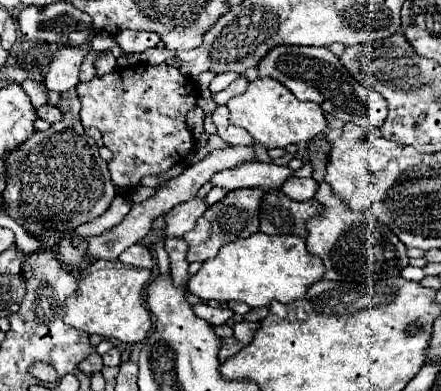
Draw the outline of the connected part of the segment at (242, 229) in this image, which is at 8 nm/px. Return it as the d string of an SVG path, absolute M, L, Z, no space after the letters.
M241 188L229 192L223 200L209 206L205 214L197 220L197 226L183 236L189 244L187 262L205 262L209 258L215 258L219 248L223 244L235 242L239 238L247 238L255 232L259 232L259 210L261 210L261 196L265 196L267 190L263 188Z

